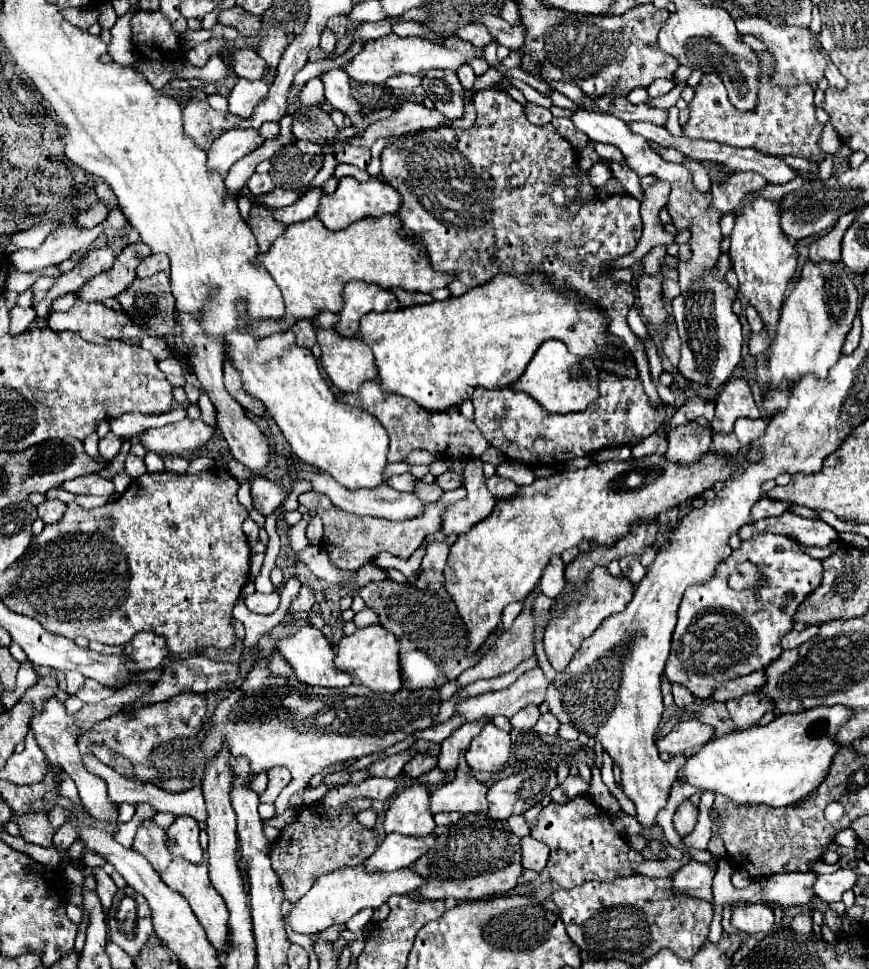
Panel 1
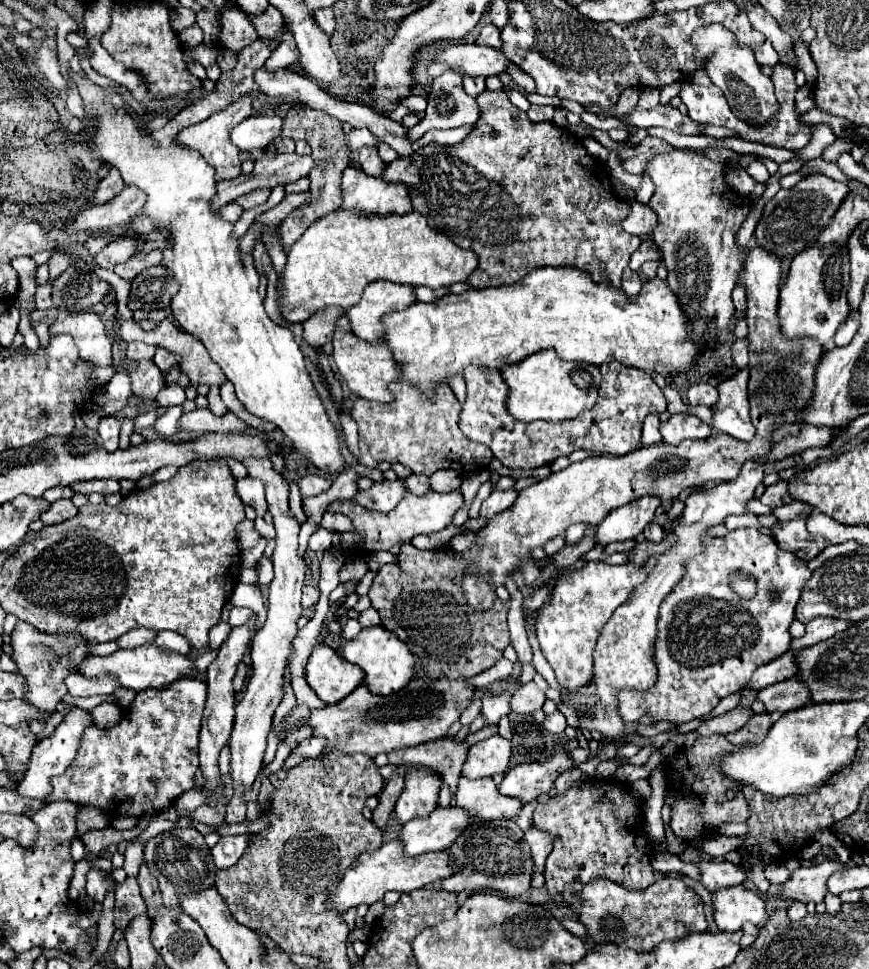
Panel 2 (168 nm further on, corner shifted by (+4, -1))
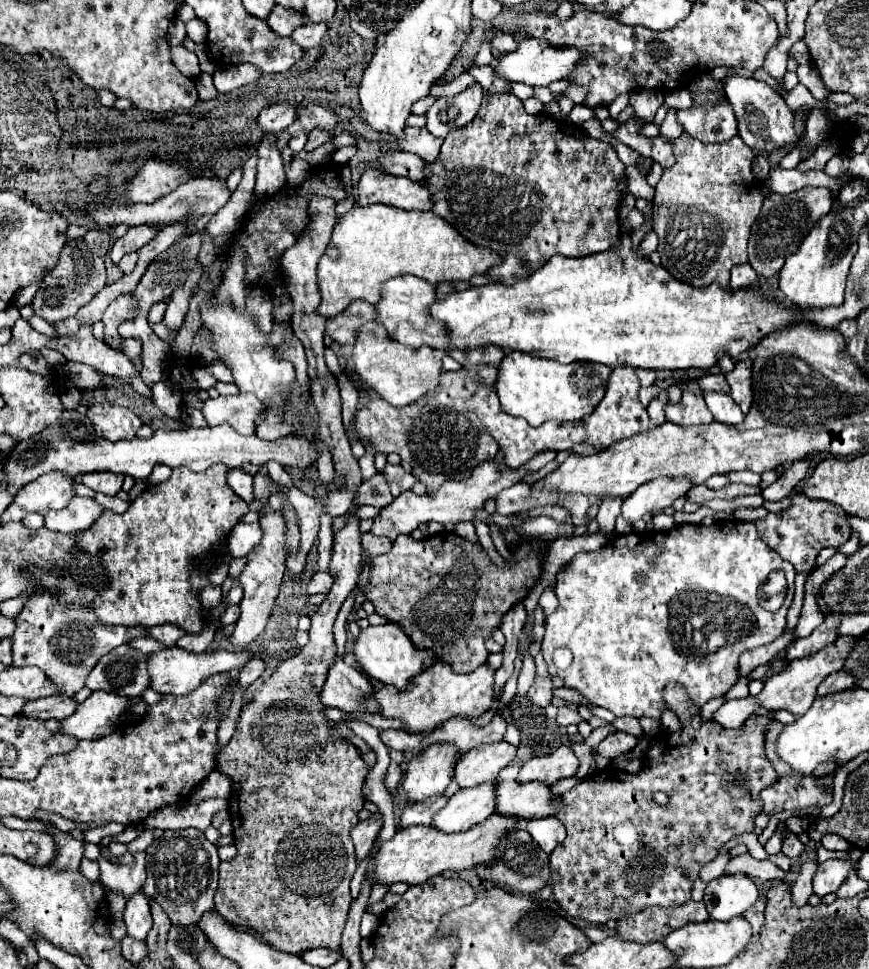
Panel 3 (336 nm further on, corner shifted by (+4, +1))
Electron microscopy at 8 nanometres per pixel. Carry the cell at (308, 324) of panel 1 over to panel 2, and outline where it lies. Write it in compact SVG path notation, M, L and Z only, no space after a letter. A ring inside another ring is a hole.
M324 309L320 313L314 313L308 321L302 323L304 341L310 347L322 347L324 343L328 343L332 333L334 333L334 321L342 313L344 313L342 309Z

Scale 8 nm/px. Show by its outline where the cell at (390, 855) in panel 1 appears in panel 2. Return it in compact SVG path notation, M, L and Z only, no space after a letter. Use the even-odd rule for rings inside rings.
M436 807L428 821L408 821L398 833L404 855L416 857L446 849L472 819L474 817L470 817L470 813L456 807Z

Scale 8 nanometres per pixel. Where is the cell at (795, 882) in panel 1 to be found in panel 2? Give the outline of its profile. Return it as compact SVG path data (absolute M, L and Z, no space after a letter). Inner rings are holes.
M824 861L814 867L800 867L782 885L782 895L786 899L802 903L822 903L826 895L826 877L830 877L838 869L844 869L844 865L836 861Z

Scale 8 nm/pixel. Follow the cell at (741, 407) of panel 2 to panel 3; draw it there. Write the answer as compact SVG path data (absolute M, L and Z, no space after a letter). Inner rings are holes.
M752 359L736 363L736 367L726 373L726 381L730 385L730 397L740 405L744 413L748 413L752 405Z

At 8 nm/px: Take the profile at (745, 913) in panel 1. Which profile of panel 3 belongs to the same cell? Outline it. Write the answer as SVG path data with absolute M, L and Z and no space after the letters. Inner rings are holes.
M744 873L722 875L712 879L704 891L704 903L708 913L716 921L730 921L742 915L758 899L758 887Z

